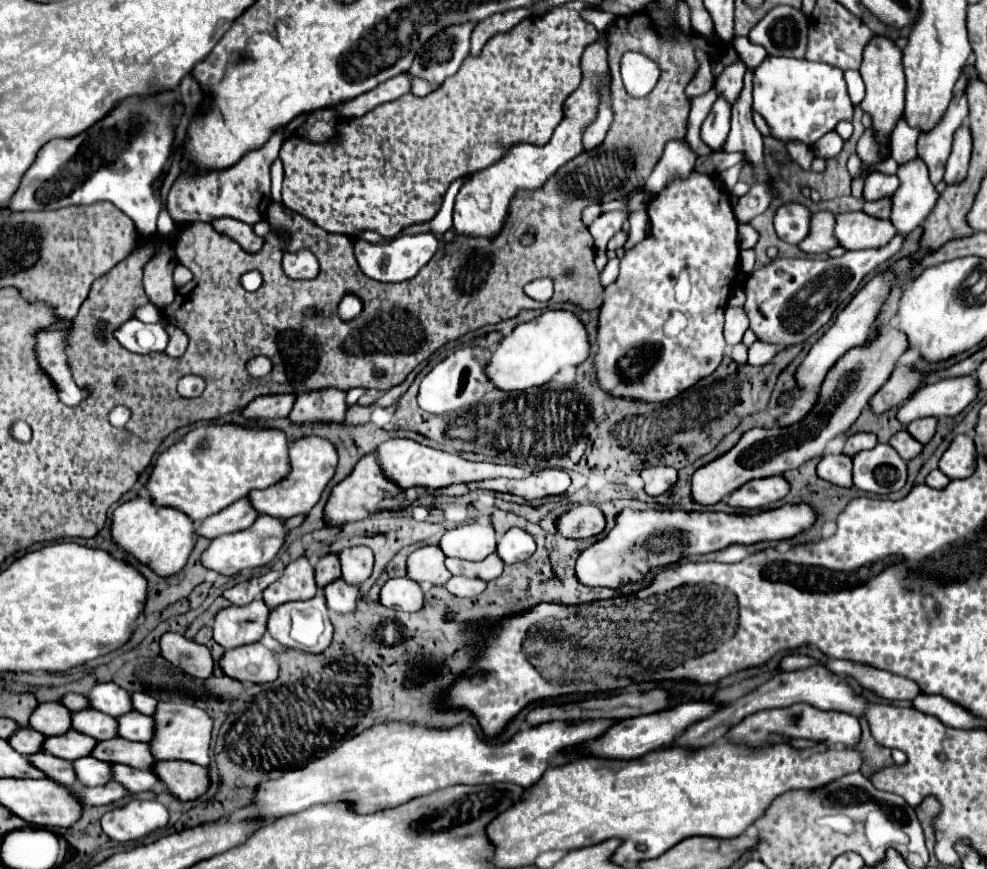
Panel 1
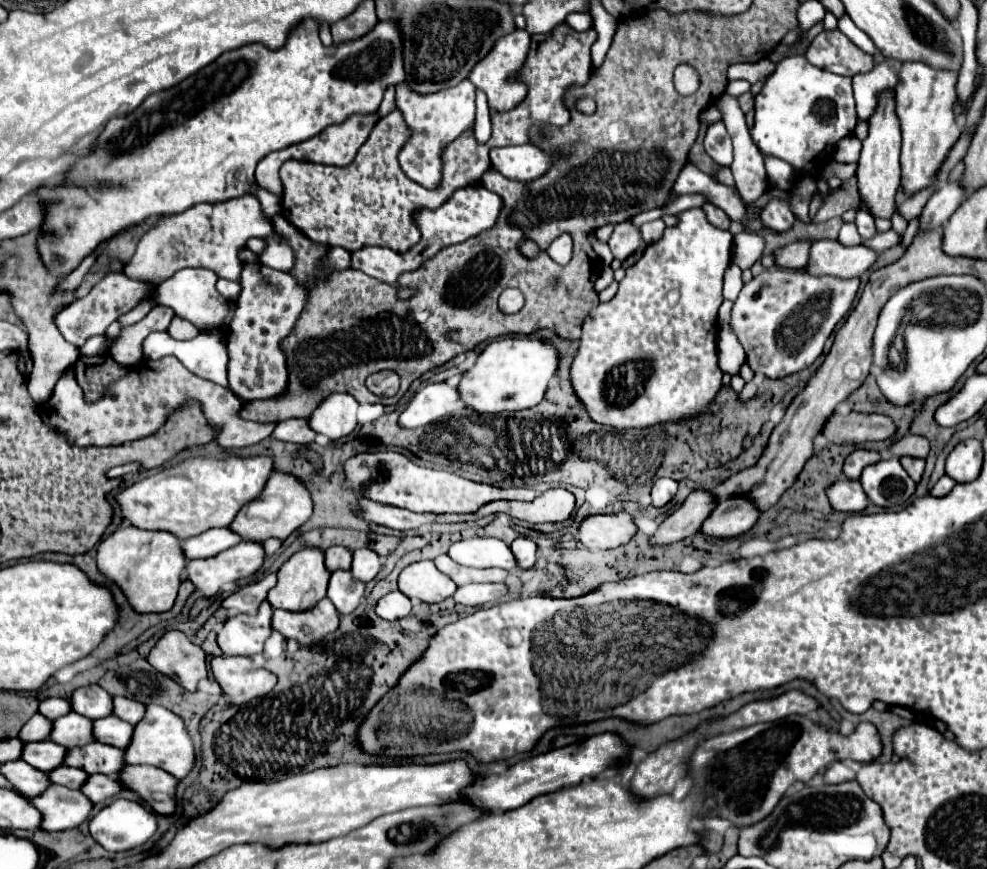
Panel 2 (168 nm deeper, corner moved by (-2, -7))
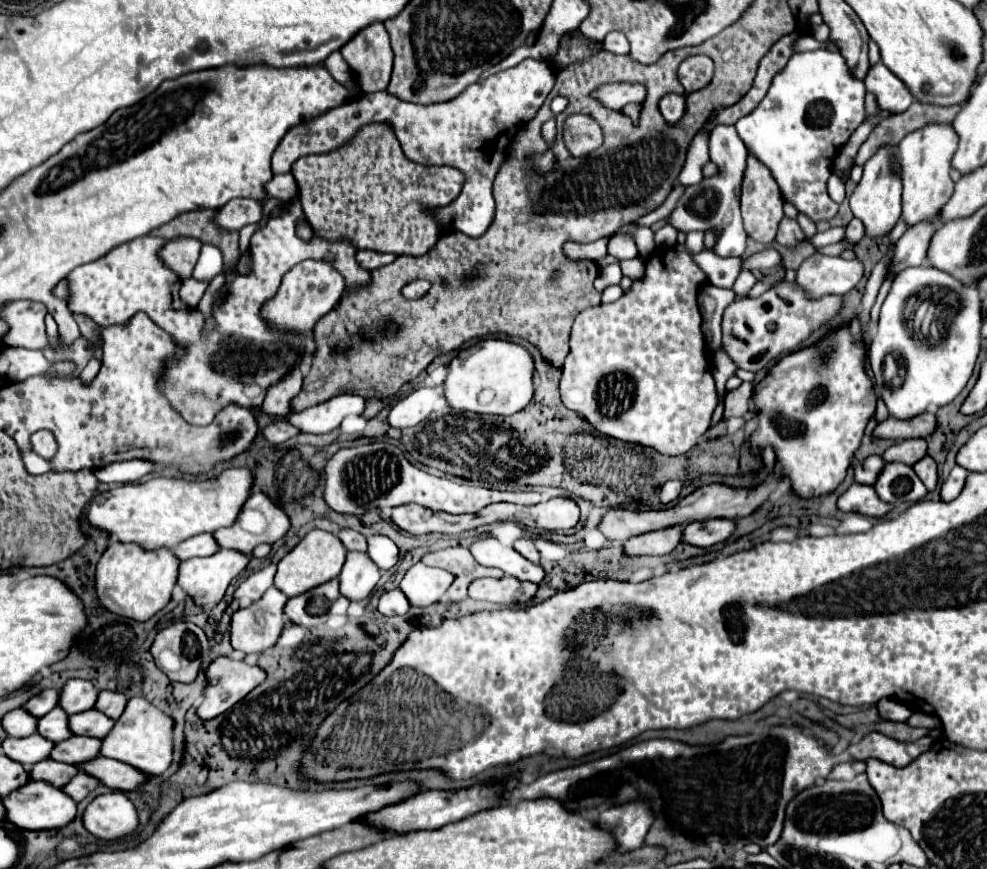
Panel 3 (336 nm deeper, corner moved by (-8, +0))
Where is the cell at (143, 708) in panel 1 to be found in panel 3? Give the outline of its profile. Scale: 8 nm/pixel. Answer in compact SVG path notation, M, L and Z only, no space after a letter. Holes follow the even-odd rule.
M103 690L101 694L99 694L99 702L95 704L95 708L97 710L101 710L101 712L105 712L109 718L119 718L121 714L123 714L123 710L125 710L125 706L127 706L127 696L125 694L121 694L121 692L111 692L111 690Z

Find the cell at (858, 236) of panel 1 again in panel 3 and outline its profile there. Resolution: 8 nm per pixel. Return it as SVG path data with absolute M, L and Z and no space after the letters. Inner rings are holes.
M813 252L797 270L797 282L811 298L823 294L847 294L863 276L863 262L859 258L847 260L841 256L827 256Z

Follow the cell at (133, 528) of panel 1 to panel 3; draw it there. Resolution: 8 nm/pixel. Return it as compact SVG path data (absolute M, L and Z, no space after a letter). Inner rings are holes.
M111 542L97 562L97 596L101 606L111 610L113 614L135 618L139 622L149 620L161 608L165 608L171 600L173 586L177 582L181 560L169 548L145 550L135 542Z

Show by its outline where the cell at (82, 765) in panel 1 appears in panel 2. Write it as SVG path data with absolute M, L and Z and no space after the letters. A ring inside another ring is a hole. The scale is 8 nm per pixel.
M57 767L53 771L47 773L49 781L57 783L57 785L65 785L69 789L81 789L81 785L87 781L87 775L81 769L73 769L73 767Z

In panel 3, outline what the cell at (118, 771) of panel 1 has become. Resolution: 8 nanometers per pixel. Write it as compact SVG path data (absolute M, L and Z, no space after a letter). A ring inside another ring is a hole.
M79 772L63 790L67 790L67 794L71 794L71 798L75 798L75 802L81 802L83 798L87 798L95 788L99 786L99 780L85 774L85 772Z

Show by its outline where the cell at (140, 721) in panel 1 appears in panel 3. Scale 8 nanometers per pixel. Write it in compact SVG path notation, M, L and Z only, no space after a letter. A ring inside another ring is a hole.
M87 710L83 714L71 716L71 732L79 736L95 736L105 738L115 726L115 720L105 716L99 710Z

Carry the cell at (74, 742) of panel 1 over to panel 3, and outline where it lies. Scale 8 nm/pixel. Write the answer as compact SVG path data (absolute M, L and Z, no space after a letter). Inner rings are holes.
M33 734L27 738L11 738L7 736L3 740L3 754L7 754L11 760L21 762L23 766L33 766L45 758L51 756L51 750L55 748L55 742Z

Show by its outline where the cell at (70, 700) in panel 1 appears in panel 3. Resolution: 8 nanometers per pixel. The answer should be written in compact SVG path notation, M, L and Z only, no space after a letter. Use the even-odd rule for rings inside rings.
M47 688L47 690L43 690L41 694L37 694L35 698L31 698L31 700L27 702L27 706L23 706L23 708L27 708L27 712L35 714L37 718L41 718L41 716L45 716L47 712L51 712L55 706L59 706L59 692Z

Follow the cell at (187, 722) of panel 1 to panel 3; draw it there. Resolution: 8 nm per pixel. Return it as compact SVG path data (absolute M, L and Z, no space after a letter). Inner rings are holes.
M139 696L129 698L127 710L117 720L115 730L111 730L111 734L103 740L103 756L127 762L147 774L163 774L173 762L173 728L173 718L161 712L155 704Z

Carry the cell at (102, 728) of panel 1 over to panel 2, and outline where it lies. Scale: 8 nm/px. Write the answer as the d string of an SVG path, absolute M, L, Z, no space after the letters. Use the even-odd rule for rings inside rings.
M71 711L65 717L59 717L53 721L53 737L49 737L49 739L67 749L93 743L95 739L91 733L91 723L93 723L91 719L81 717Z

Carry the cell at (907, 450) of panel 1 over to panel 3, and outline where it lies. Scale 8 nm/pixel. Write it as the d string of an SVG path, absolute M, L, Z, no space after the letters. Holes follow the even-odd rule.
M925 456L917 464L913 464L913 470L917 472L917 476L927 486L929 492L937 486L937 466L935 466L935 462L933 462L931 456Z

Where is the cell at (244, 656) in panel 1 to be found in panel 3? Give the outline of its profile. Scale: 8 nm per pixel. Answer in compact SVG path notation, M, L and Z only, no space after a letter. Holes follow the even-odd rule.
M219 656L207 668L207 678L209 678L205 692L207 698L197 708L197 714L203 720L211 720L229 710L233 704L245 698L253 688L257 688L259 682L267 678L267 674L263 668L251 666L243 660L231 660Z

